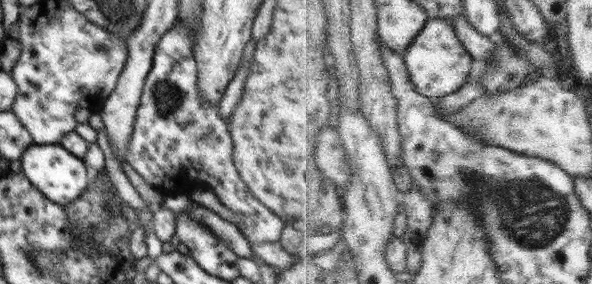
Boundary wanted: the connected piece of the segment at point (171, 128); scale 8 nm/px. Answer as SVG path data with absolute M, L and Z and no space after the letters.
M181 22L157 42L125 161L164 196L189 195L194 188L207 188L241 216L239 229L250 242L279 241L286 222L255 198L240 177L232 159L228 124L221 119L218 106L206 102L197 88L198 68L191 46L192 40Z

